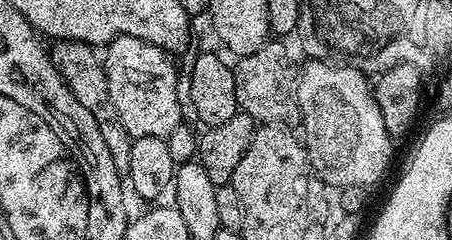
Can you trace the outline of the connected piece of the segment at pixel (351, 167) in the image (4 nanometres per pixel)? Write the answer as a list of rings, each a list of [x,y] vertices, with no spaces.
[[[311,60],[306,63],[308,66],[298,71],[297,81],[295,84],[295,103],[299,105],[299,122],[303,126],[302,141],[307,147],[307,159],[311,162],[311,167],[315,169],[315,173],[323,179],[324,183],[330,184],[335,188],[342,188],[349,185],[361,185],[368,188],[374,187],[374,182],[379,182],[383,178],[383,173],[387,170],[387,165],[391,162],[391,146],[393,139],[389,136],[389,132],[385,132],[385,120],[381,120],[381,108],[377,108],[377,100],[375,99],[375,91],[372,83],[369,81],[368,75],[363,71],[353,68],[346,64],[332,64],[330,62],[321,62]]]

